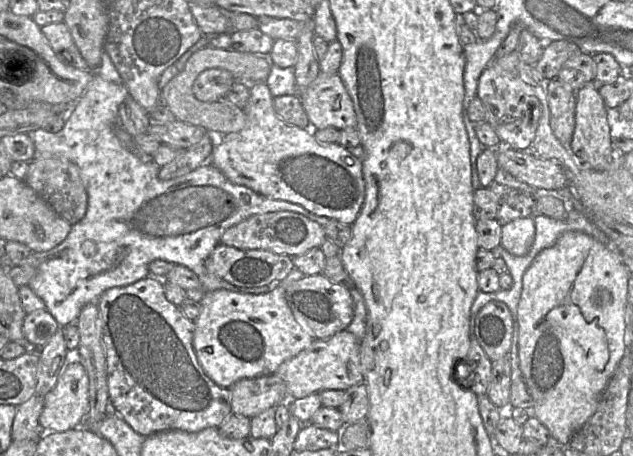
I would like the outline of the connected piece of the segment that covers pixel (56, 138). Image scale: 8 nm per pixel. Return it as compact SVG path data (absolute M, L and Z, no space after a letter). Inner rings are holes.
M104 50L100 65L96 72L93 72L88 88L72 106L61 131L50 133L40 128L28 133L35 146L34 159L58 157L73 162L79 168L80 177L88 196L85 216L72 225L63 242L46 252L33 252L19 263L19 265L30 265L35 268L35 275L28 284L30 289L44 301L46 309L61 328L75 323L82 308L89 303L97 302L106 290L124 287L149 276L149 264L154 260L183 265L192 270L199 277L202 288L189 289L185 292L190 300L196 302L202 300L205 291L218 289L242 294L270 292L275 284L251 288L237 287L207 272L205 261L220 244L223 233L250 216L269 212L299 213L322 227L330 221L330 218L317 216L298 204L274 200L246 186L236 185L211 163L206 163L174 179L159 179L160 167L153 161L141 161L128 152L116 137L115 124L118 122L119 107L128 97L129 92L120 74Z

